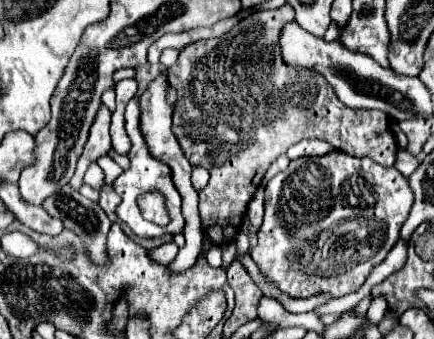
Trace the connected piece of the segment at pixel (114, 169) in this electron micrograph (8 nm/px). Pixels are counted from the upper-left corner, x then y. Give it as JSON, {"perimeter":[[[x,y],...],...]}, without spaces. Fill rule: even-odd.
{"perimeter":[[[102,156],[100,160],[98,160],[98,164],[100,164],[100,168],[104,170],[104,174],[106,174],[106,184],[114,184],[114,180],[122,174],[122,168],[110,158],[110,156]]]}

